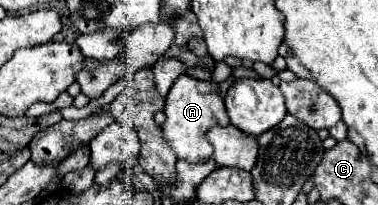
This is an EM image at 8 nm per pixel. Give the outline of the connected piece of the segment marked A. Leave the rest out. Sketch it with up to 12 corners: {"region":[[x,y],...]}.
{"region":[[181,75],[165,97],[163,139],[203,163],[205,133],[229,123],[217,83]]}

